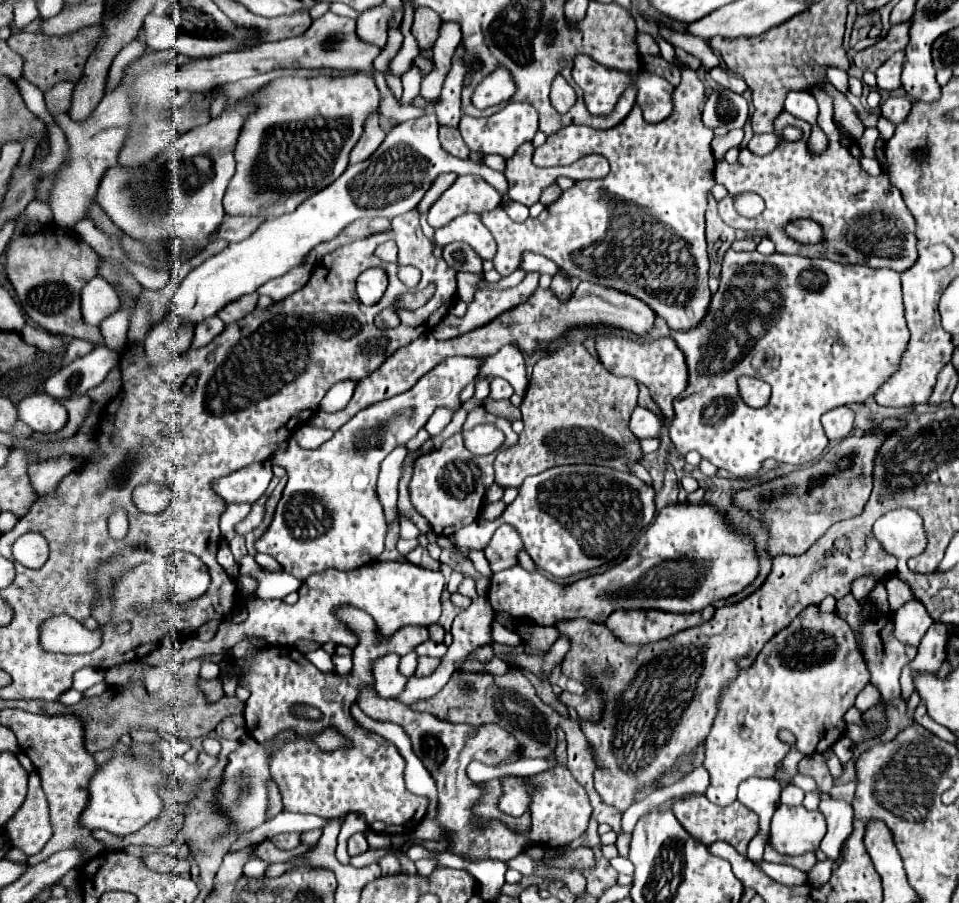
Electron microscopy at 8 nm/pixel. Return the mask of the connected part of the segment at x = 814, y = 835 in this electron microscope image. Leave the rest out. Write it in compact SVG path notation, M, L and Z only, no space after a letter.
M779 805L771 819L771 843L779 853L803 855L815 851L825 837L827 825L819 811Z

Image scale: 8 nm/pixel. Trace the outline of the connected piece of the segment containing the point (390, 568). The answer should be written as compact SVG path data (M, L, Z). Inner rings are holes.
M373 561L371 565L351 571L325 569L325 573L313 573L313 577L303 581L299 589L299 601L295 605L287 605L279 599L253 599L247 603L249 615L243 623L233 623L231 619L221 621L217 635L207 643L189 637L189 659L209 653L225 653L245 635L263 637L269 645L277 647L293 645L299 639L311 639L317 643L333 641L353 649L359 643L359 637L335 613L343 605L351 605L369 613L375 621L377 639L389 639L399 627L411 623L431 625L439 621L442 614L441 587L444 585L442 573L419 569L409 561Z

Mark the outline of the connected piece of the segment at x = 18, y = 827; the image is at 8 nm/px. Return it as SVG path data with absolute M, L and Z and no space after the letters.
M33 771L28 777L27 799L21 809L7 821L5 831L11 839L11 845L21 849L25 855L39 853L45 843L51 839L51 819L49 819L49 803L41 789L41 779Z

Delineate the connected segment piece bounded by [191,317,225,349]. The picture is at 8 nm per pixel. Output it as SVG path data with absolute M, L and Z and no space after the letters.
M213 317L213 319L197 325L197 329L195 329L195 333L193 333L191 349L193 349L193 347L203 347L203 345L211 343L223 329L225 329L225 325L223 325L223 321L221 321L219 317Z

